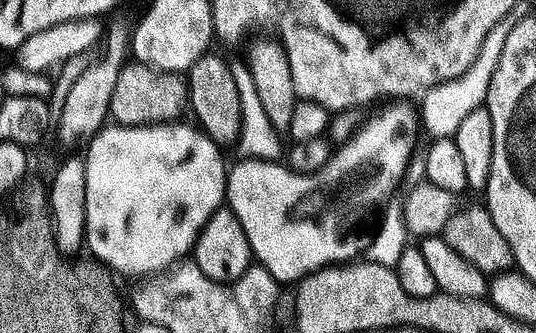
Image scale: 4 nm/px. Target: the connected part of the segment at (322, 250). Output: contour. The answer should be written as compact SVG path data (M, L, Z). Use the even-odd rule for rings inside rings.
M405 101L382 106L382 111L371 116L342 145L341 151L339 147L325 168L314 175L298 175L288 166L268 163L270 160L265 157L242 158L242 163L228 172L228 210L239 217L239 225L243 225L243 233L247 233L254 260L269 270L278 283L296 285L325 267L348 265L366 254L379 212L393 199L393 190L409 171L409 158L413 155L413 143L409 138L419 127L418 108L409 106L413 105Z

